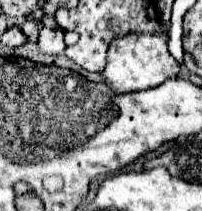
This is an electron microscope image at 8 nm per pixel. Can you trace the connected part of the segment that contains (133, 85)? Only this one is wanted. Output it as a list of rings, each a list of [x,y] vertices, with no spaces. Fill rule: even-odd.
[[[161,21],[161,33],[127,33],[123,37],[115,37],[107,51],[107,65],[103,71],[105,83],[113,91],[139,91],[161,85],[163,81],[177,77],[179,63],[167,51],[169,41],[169,21]]]

